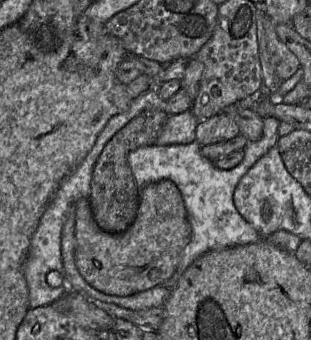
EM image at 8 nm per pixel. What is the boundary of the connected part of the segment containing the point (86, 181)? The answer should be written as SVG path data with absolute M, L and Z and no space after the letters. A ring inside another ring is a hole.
M151 89L134 99L127 111L110 119L104 130L96 139L93 148L87 154L83 162L61 183L54 195L54 198L43 213L34 234L32 235L28 255L24 263L24 274L29 289L30 309L51 305L52 302L58 300L68 293L67 286L65 284L61 253L63 228L72 209L75 208L78 201L83 198L89 198L94 166L106 144L118 131L124 128L131 120L143 112L153 109L166 111L166 106L167 102L159 96L157 89ZM52 272L59 273L60 284L58 287L52 287L47 281L48 275Z

